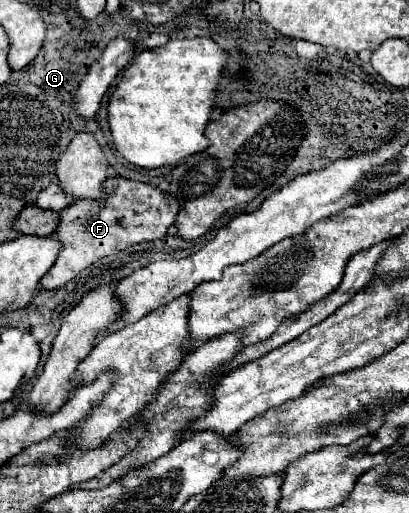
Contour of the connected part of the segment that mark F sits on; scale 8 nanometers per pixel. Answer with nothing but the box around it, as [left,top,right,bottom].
[42,177,180,289]

